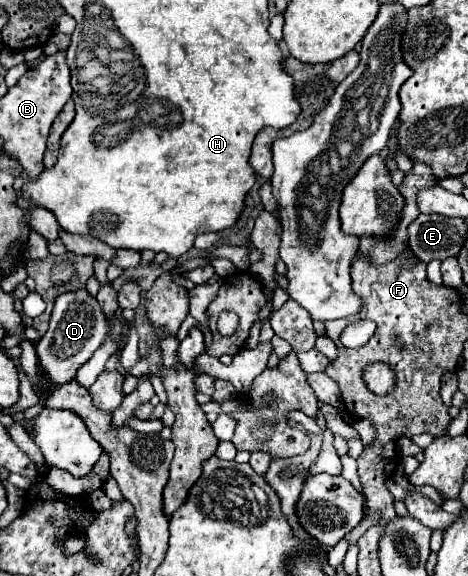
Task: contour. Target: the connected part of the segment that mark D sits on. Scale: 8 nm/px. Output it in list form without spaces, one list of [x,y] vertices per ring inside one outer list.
[[[75,291],[75,293],[63,293],[55,301],[55,309],[51,315],[51,325],[47,333],[35,343],[37,345],[37,359],[41,365],[41,371],[45,373],[45,379],[49,383],[47,389],[35,391],[39,397],[43,397],[45,391],[51,391],[55,387],[61,387],[75,379],[77,369],[91,359],[91,355],[97,351],[97,347],[105,341],[109,331],[105,313],[101,311],[101,305],[95,297],[91,297],[87,291]]]

